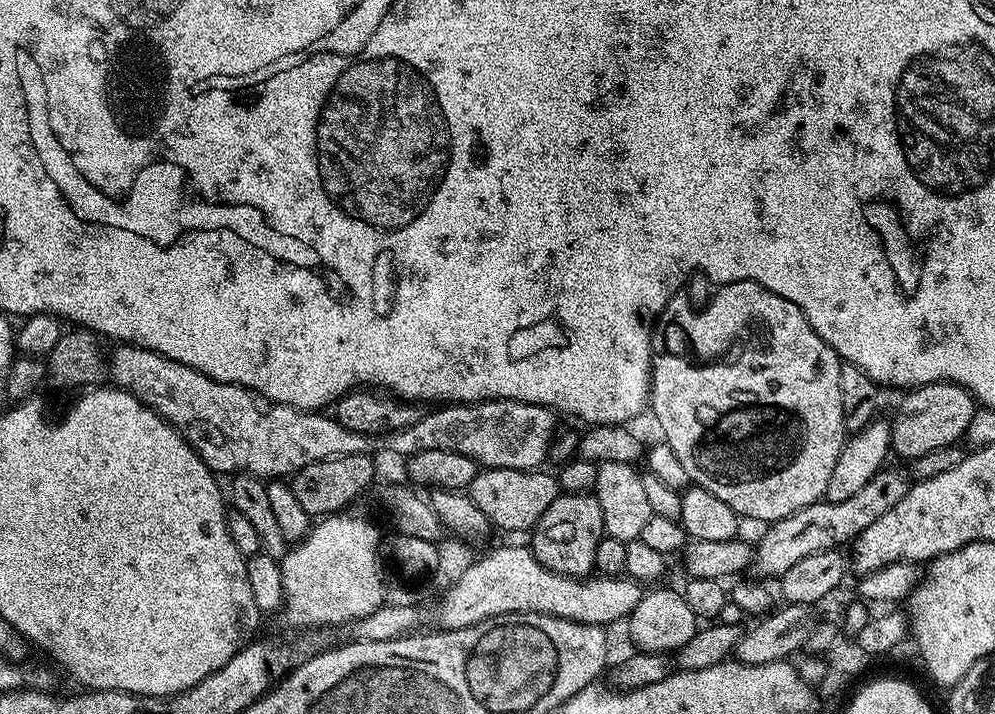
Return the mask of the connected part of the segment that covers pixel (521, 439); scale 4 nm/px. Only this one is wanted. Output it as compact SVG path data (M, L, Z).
M117 343L110 354L110 380L115 387L129 392L148 408L153 408L161 418L168 421L188 440L188 444L206 462L213 473L250 472L261 478L291 478L314 462L347 456L372 456L384 440L384 448L396 456L407 458L422 454L426 450L450 450L454 454L466 454L484 468L509 468L531 472L539 469L548 456L552 435L556 432L557 413L540 404L527 404L521 400L481 400L478 404L453 404L436 406L433 412L425 411L410 426L402 430L383 433L380 436L367 436L346 430L331 415L320 410L292 408L288 404L273 404L241 384L219 384L206 374L194 370L177 360L166 358L149 348L139 348L136 344Z

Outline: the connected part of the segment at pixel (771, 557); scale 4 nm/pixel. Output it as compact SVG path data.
M885 466L862 486L855 494L844 499L842 502L817 502L790 514L781 520L771 521L768 528L760 536L760 541L754 544L754 569L755 575L760 578L773 576L779 578L783 576L794 562L802 562L810 554L818 554L829 550L839 549L840 544L855 541L866 526L873 522L878 522L886 510L894 510L898 502L907 494L910 484L907 479L903 480L891 466Z

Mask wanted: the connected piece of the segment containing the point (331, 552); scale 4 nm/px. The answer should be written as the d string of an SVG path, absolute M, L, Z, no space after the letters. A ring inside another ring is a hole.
M333 514L330 516L326 516L320 519L317 519L315 523L313 523L312 529L308 531L307 536L304 537L303 540L293 543L291 547L289 547L288 551L285 552L283 560L280 561L280 573L282 574L282 586L284 587L284 607L282 609L282 617L284 616L284 620L289 624L292 628L298 628L294 630L316 630L312 628L336 628L339 624L345 624L345 626L351 626L356 623L356 621L361 620L362 618L366 618L366 614L374 614L374 610L378 610L385 603L386 597L384 597L384 584L380 581L380 568L376 565L376 552L378 556L378 549L382 544L382 536L379 536L376 533L376 528L371 524L368 520L363 520L360 516L348 516L349 514Z

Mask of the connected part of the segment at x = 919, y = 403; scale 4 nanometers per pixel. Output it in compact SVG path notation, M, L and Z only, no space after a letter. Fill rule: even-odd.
M944 381L923 384L911 389L892 417L891 451L906 460L913 460L928 454L931 450L957 443L968 431L970 419L976 409L975 399L964 388Z

